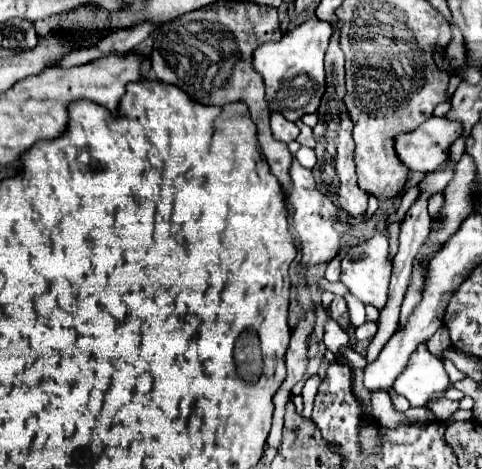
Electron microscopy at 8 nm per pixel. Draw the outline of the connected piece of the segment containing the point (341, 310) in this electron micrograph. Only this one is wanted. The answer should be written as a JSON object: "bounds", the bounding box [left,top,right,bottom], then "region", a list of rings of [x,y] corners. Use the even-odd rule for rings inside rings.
{"bounds":[330,296,350,328],"region":[[[334,296],[332,304],[330,304],[330,318],[336,320],[342,328],[346,328],[346,324],[350,322],[348,308],[346,308],[346,300],[342,296]]]}

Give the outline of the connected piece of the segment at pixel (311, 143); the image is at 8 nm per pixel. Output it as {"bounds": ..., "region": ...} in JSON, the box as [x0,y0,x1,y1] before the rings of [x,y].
{"bounds":[296,120,316,148],"region":[[[300,120],[296,122],[298,124],[298,128],[300,128],[300,134],[298,134],[298,142],[302,144],[302,146],[308,146],[308,148],[314,148],[316,146],[316,140],[314,140],[314,136],[312,136],[312,128],[308,128],[306,124],[302,124]]]}

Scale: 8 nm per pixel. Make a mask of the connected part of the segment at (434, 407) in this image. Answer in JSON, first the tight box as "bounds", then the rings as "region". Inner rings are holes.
{"bounds":[428,397,459,422],"region":[[[442,397],[431,403],[428,408],[434,412],[438,421],[444,422],[458,410],[459,401],[453,401]]]}

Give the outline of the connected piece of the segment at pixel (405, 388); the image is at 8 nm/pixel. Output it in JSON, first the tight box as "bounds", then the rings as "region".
{"bounds":[394,344,450,406],"region":[[[426,344],[410,356],[408,366],[398,376],[394,390],[408,398],[412,406],[426,406],[432,398],[440,396],[450,384],[450,378],[440,362],[440,358],[432,356]]]}

